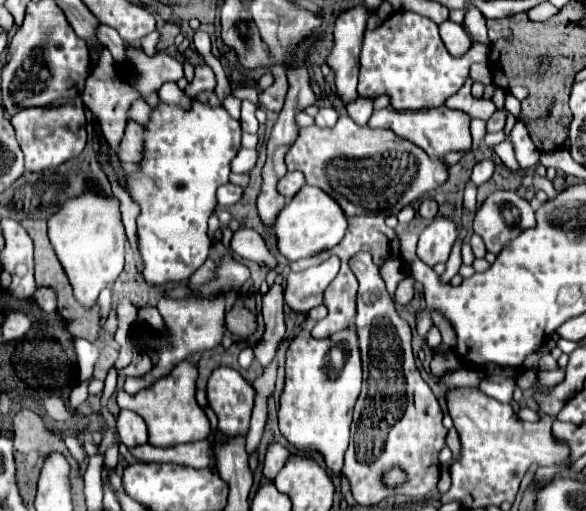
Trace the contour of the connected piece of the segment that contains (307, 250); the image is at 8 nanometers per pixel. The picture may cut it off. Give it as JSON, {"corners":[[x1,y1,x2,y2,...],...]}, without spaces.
{"corners":[[303,186,301,192,297,192,295,198,285,204,273,226,279,252,287,256,291,262,309,258,313,254,337,246,337,242,341,242,341,238,345,236,345,230,347,230,347,216,341,210,341,206,337,206,337,202,329,198,329,194,325,194,321,188,315,186]]}

